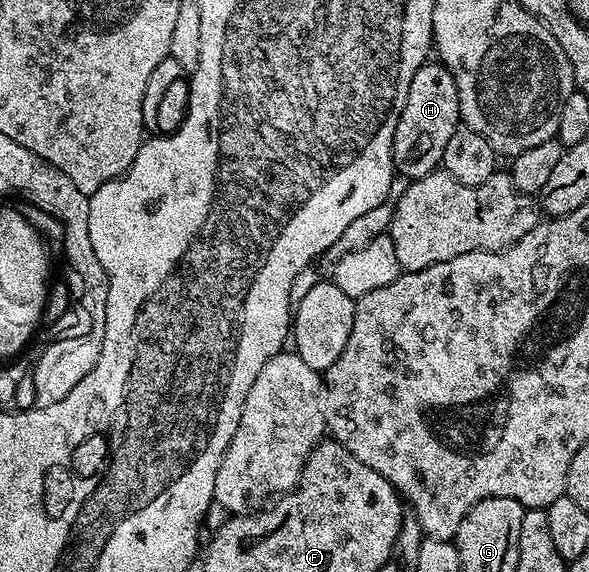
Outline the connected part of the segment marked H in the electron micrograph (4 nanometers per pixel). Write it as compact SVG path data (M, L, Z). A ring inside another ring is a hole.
M435 60L428 61L413 76L413 84L409 84L409 96L405 96L405 108L401 108L401 116L393 132L396 171L407 180L432 174L442 163L449 136L453 136L460 126L457 84L446 66Z

